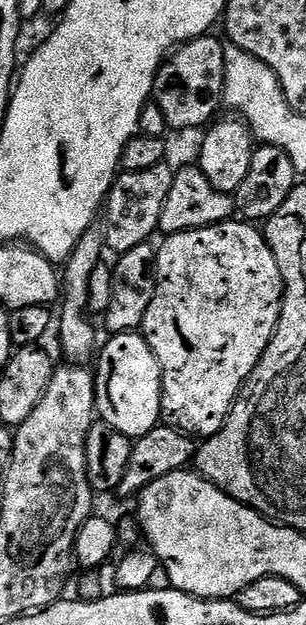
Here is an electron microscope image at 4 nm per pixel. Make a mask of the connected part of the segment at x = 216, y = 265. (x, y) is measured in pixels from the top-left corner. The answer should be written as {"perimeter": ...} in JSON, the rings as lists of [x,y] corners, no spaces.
{"perimeter":[[[242,219],[223,221],[220,225],[210,225],[204,229],[194,229],[184,233],[172,233],[166,238],[162,246],[158,246],[155,255],[155,294],[149,303],[149,311],[145,311],[145,319],[141,326],[141,332],[157,363],[163,372],[163,412],[162,420],[173,429],[179,429],[182,433],[190,435],[195,439],[206,439],[213,436],[227,422],[227,416],[231,414],[231,406],[235,398],[239,396],[239,390],[247,376],[254,371],[261,355],[269,347],[269,343],[275,334],[275,328],[279,326],[279,316],[283,310],[283,276],[281,267],[277,267],[277,259],[269,247],[266,236],[259,233],[254,224]]]}

